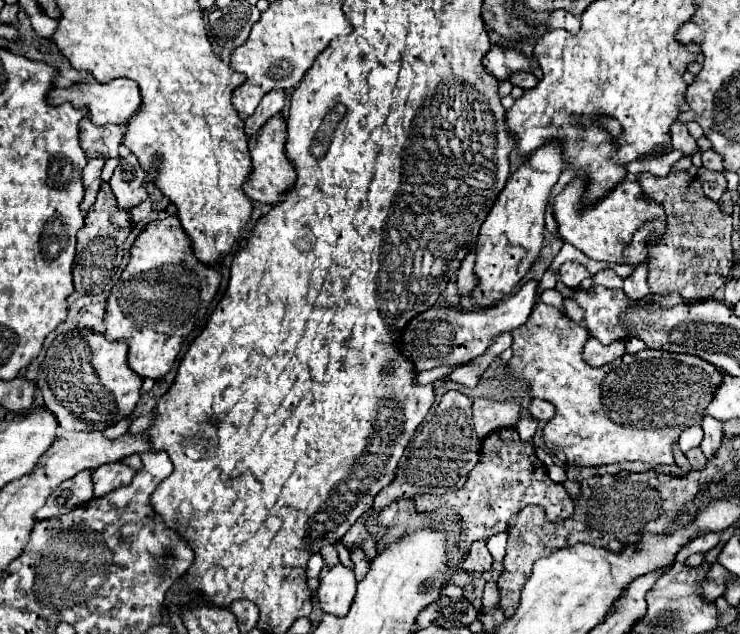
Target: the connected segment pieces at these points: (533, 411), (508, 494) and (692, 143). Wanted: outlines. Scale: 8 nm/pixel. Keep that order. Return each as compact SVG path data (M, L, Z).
M534 398L530 402L530 416L532 418L538 418L538 420L550 420L554 416L554 408L546 400Z
M514 428L496 430L482 442L480 462L472 468L462 488L450 488L444 496L424 494L424 496L416 496L414 500L416 500L416 508L428 506L432 508L430 512L434 516L460 516L462 518L464 538L460 538L458 548L464 550L466 554L472 542L506 530L508 518L520 512L528 504L544 506L548 520L566 520L574 512L574 504L566 488L548 478L546 466L538 460L534 452L534 444L520 440Z
M684 122L672 124L670 136L672 136L672 148L678 148L678 150L682 150L682 152L688 154L688 156L694 154L694 150L696 150L696 140L690 136L690 132L688 132L688 128L686 128Z

